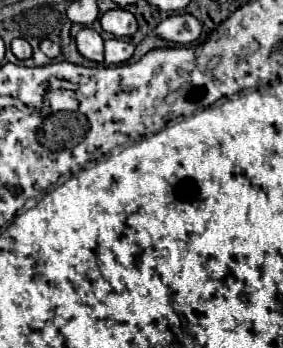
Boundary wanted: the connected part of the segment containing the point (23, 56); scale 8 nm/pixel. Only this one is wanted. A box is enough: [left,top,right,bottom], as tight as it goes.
[11,40,31,60]

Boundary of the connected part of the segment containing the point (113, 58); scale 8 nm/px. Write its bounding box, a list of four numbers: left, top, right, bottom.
[105,38,135,64]

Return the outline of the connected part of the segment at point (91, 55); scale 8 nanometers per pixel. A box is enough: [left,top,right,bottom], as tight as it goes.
[75,28,103,62]

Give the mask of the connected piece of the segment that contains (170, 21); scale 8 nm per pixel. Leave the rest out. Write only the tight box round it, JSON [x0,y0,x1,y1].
[157,14,201,44]

